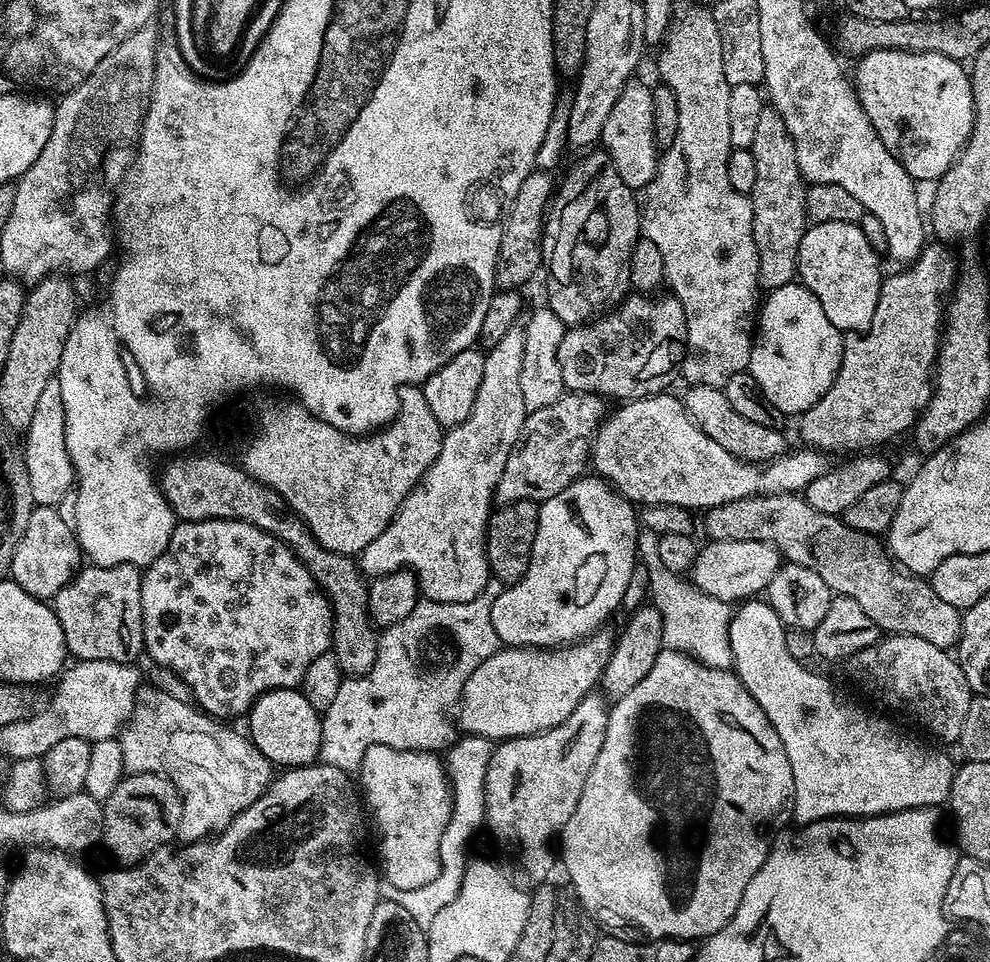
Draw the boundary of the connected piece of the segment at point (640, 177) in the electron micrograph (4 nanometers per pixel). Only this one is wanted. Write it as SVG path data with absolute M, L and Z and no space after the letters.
M639 78L629 80L622 94L618 94L618 102L614 102L614 110L610 110L606 126L602 126L600 140L603 151L614 162L622 182L626 182L626 186L633 190L647 189L648 183L656 177L658 163L654 138L654 98L649 85L644 85Z

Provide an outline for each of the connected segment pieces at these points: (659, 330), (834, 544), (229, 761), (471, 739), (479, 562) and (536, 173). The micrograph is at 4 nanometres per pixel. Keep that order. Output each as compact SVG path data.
M644 294L629 295L612 311L595 320L569 327L558 342L558 366L562 366L562 382L568 392L594 392L601 398L613 396L616 402L641 400L644 396L663 393L668 375L677 371L686 351L686 314L675 296L665 295L664 304L655 304Z
M783 492L769 496L738 498L734 502L726 502L717 508L707 509L703 516L704 532L708 535L709 541L753 540L772 544L780 551L781 557L787 563L801 564L814 570L814 574L818 574L818 578L822 578L822 582L826 582L826 586L833 594L854 598L854 602L858 602L858 606L862 606L862 611L870 617L870 622L874 622L881 633L926 638L926 642L934 642L934 646L949 650L955 649L956 645L960 643L961 609L950 606L950 602L938 598L938 594L934 594L931 583L927 579L901 570L887 555L879 556L876 552L867 552L856 541L859 539L853 535L840 516L822 514L822 510L814 510L814 506L810 506L804 501L803 495Z
M141 691L138 697L139 707L137 707L132 719L121 728L118 739L122 746L122 762L124 763L125 773L135 774L137 772L149 772L155 776L164 776L178 790L178 794L182 800L182 822L178 822L176 834L181 841L191 842L211 837L213 834L219 832L221 828L225 828L242 810L246 810L246 806L250 806L254 803L254 801L267 790L269 784L272 783L274 779L274 766L268 761L267 757L252 745L252 741L247 735L241 734L241 736L239 736L234 729L227 728L227 726L224 725L227 723L209 716L207 712L201 712L195 703L189 702L187 699L185 700L186 701L179 700L178 697L171 696L168 692Z
M465 735L457 739L456 743L446 752L446 771L448 783L452 786L452 813L450 822L446 822L444 831L444 847L440 862L440 873L434 882L426 882L426 886L418 886L418 890L395 890L390 898L403 906L418 922L418 926L428 929L430 922L434 922L434 914L442 910L442 906L450 906L454 898L458 898L458 890L462 886L462 878L466 874L470 863L468 856L468 839L476 831L485 827L484 811L486 810L486 766L492 757L493 741L481 736Z
M520 326L506 330L506 338L487 349L482 386L478 386L478 398L474 398L474 407L471 408L466 422L444 432L438 458L434 458L420 483L402 501L386 530L382 530L382 534L378 534L378 538L374 538L370 546L359 552L358 563L365 577L385 576L406 568L416 575L423 599L447 604L470 602L478 598L478 594L482 594L490 579L486 554L488 517L494 511L498 478L502 478L502 470L506 470L506 458L518 442L526 415L522 402L523 353L524 329Z
M534 170L522 182L518 194L510 201L510 211L503 221L504 233L500 239L500 263L496 265L496 283L501 289L516 290L536 271L542 268L542 237L546 223L546 209L554 196L553 173L548 170Z

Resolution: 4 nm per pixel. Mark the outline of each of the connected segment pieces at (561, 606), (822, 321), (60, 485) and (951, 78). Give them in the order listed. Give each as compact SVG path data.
M585 474L554 498L540 504L538 534L534 534L534 550L526 574L518 583L509 584L490 610L494 634L501 645L510 648L542 648L555 650L591 636L608 620L632 584L636 572L636 535L642 532L638 512L632 501L621 496L607 480Z
M799 282L771 289L763 297L762 307L758 312L758 323L754 329L752 353L746 371L762 386L762 394L778 406L785 414L805 412L834 382L836 373L840 370L840 355L844 353L842 333L826 318L826 310L822 310L822 302L810 294L810 290Z
M59 379L46 382L46 387L38 398L34 418L25 429L24 436L26 446L23 445L22 455L24 465L27 466L32 501L37 507L57 507L62 504L67 492L69 495L75 483L75 472L65 444L65 410Z
M874 50L855 64L856 96L886 150L900 160L913 180L939 180L970 138L974 98L968 68L961 61L946 58L946 54L902 50Z

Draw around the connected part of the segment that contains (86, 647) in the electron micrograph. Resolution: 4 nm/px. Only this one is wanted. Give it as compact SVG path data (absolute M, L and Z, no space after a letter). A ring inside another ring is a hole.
M132 564L81 567L76 577L54 598L56 617L62 626L64 647L77 661L105 660L119 664L139 661L144 652L142 630L141 569Z

